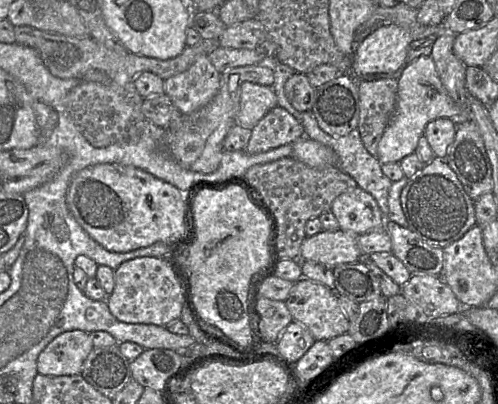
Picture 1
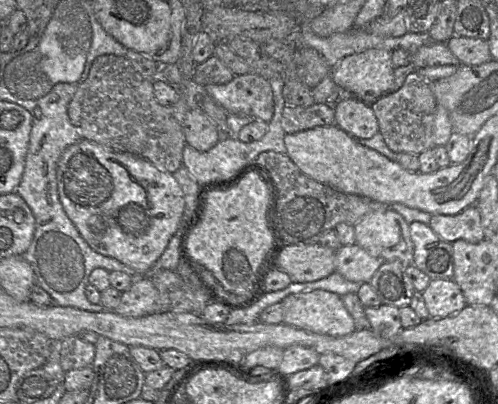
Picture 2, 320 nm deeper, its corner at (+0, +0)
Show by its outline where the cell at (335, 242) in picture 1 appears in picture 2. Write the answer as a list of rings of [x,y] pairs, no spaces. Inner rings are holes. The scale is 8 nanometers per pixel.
[[[320,243],[288,245],[278,256],[276,270],[282,270],[292,283],[313,282],[336,272],[336,251]]]

